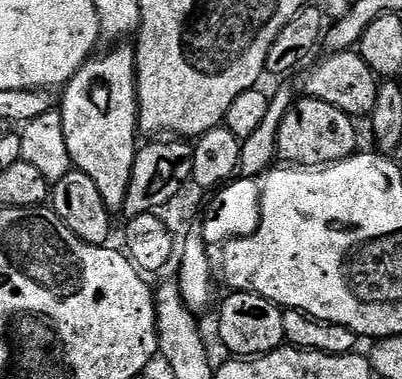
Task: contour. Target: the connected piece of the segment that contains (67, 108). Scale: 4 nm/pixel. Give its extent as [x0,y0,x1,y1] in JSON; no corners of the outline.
[59,46,139,214]

